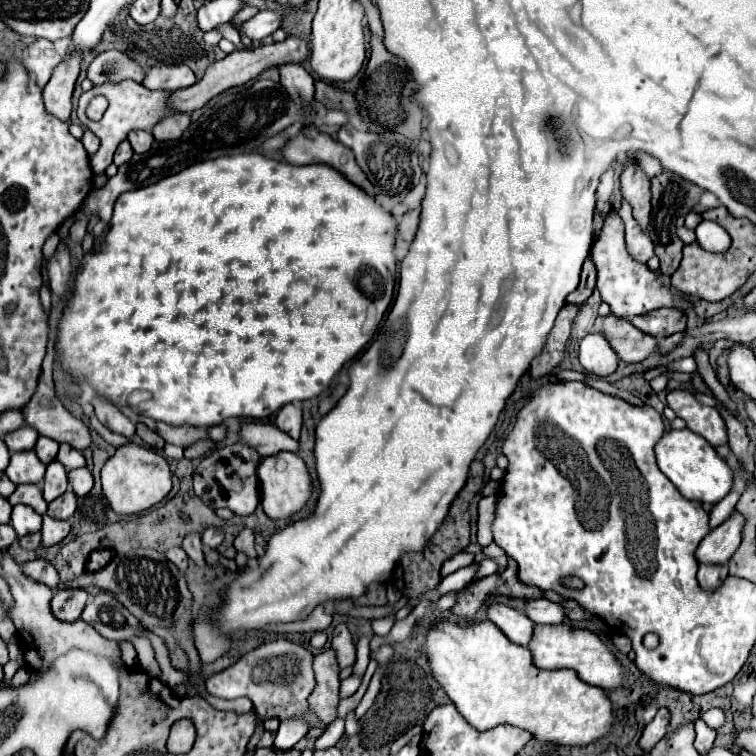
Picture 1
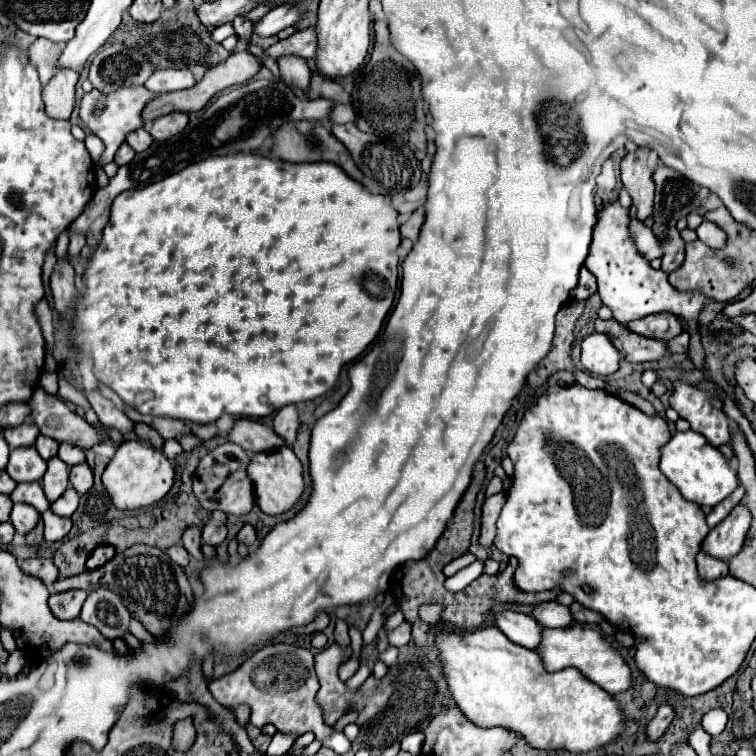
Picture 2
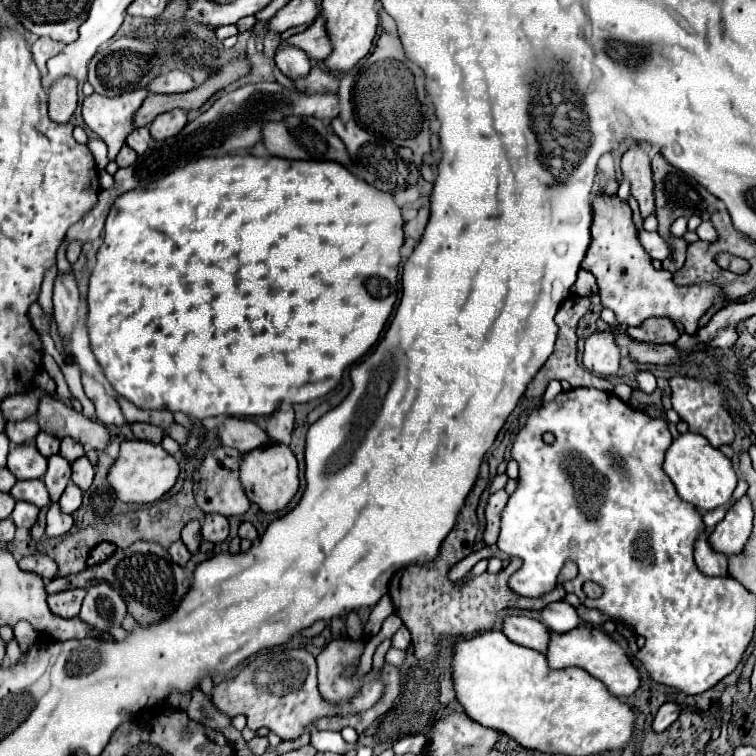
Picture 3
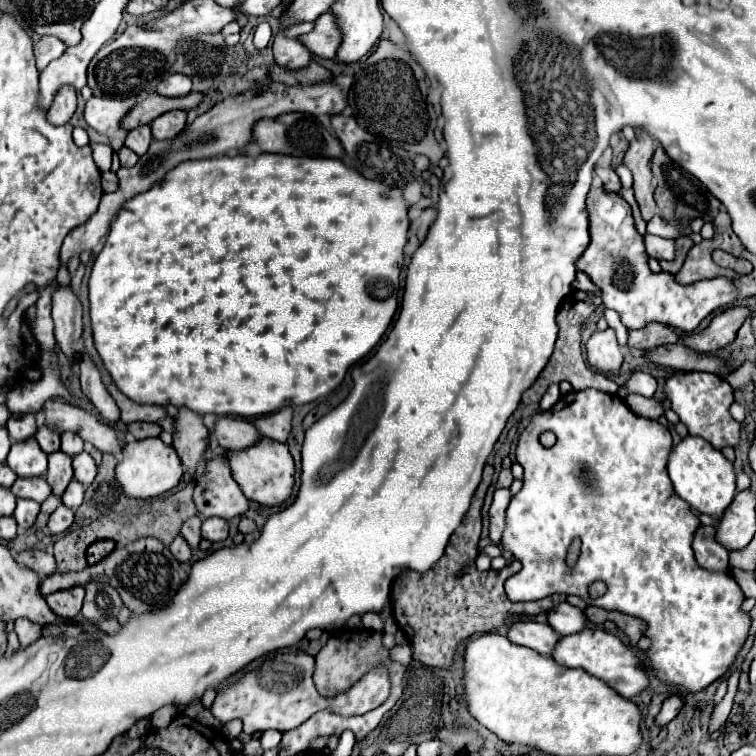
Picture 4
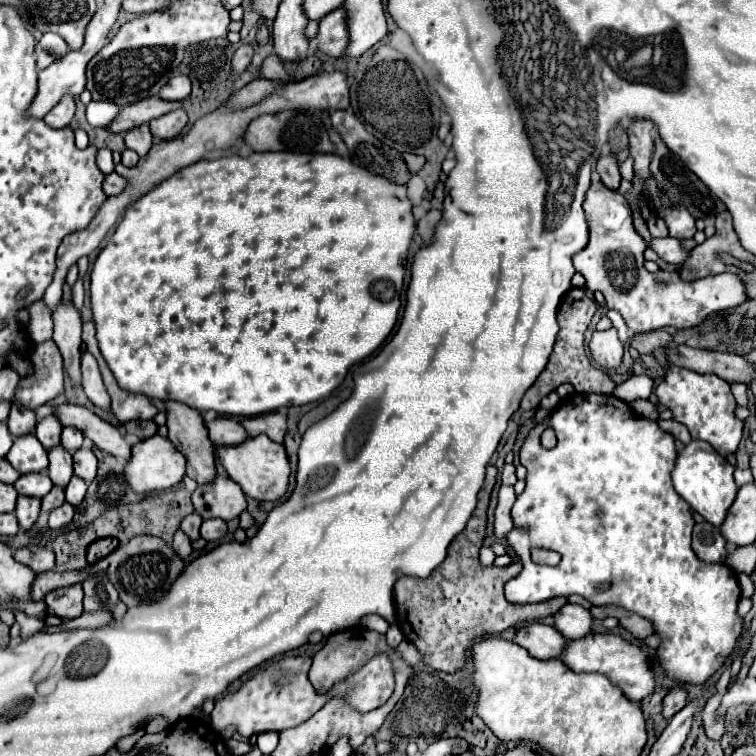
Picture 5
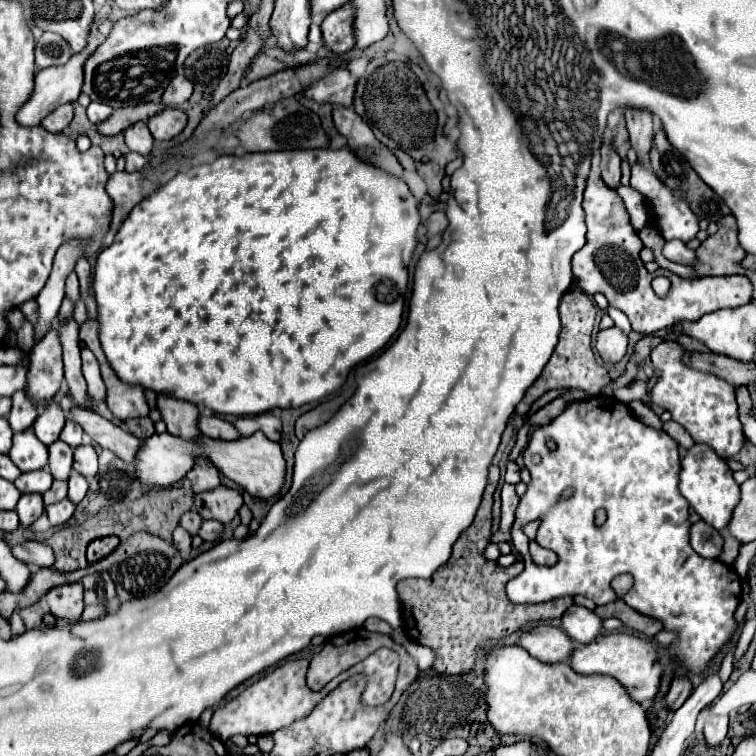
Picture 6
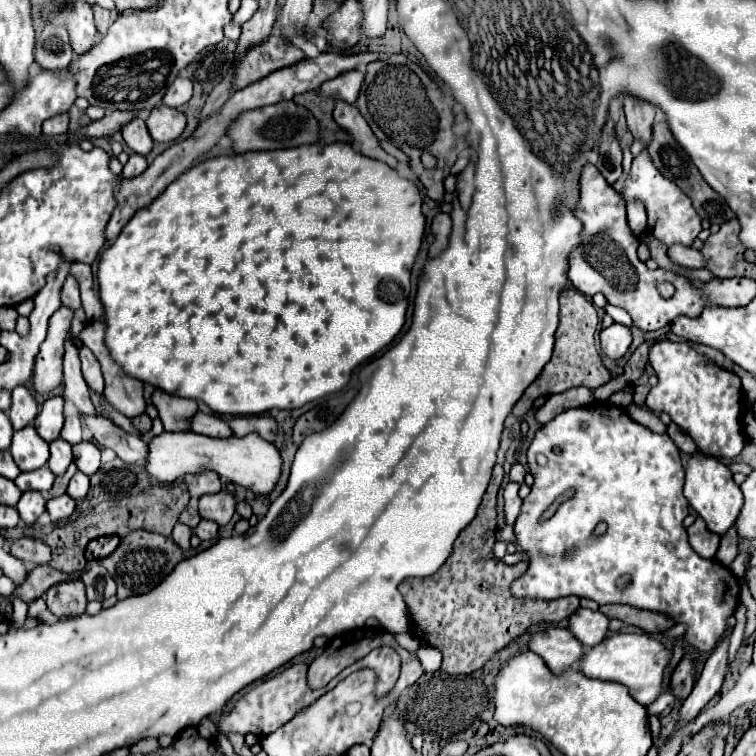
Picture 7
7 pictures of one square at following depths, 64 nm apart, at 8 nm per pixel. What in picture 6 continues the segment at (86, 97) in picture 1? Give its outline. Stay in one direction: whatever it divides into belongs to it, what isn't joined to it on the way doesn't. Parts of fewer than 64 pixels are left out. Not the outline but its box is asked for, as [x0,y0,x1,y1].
[88,102,112,124]

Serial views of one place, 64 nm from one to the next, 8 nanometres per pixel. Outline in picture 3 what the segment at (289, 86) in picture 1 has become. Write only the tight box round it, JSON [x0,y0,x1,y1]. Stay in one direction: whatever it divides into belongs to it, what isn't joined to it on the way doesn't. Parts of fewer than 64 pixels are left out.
[274,46,310,78]

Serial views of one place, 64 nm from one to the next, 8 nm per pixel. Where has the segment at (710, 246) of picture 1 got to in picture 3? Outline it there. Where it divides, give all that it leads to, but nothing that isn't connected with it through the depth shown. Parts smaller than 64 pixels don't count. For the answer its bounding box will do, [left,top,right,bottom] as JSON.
[696,222,716,242]

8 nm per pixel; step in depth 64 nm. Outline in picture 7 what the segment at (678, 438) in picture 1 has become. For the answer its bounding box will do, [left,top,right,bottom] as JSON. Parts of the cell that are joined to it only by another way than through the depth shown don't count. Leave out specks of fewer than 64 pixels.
[684,452,744,534]

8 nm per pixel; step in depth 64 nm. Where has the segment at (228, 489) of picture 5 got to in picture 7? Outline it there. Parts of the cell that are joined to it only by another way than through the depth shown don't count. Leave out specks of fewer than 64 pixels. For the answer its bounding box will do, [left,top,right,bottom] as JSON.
[200,492,236,526]

